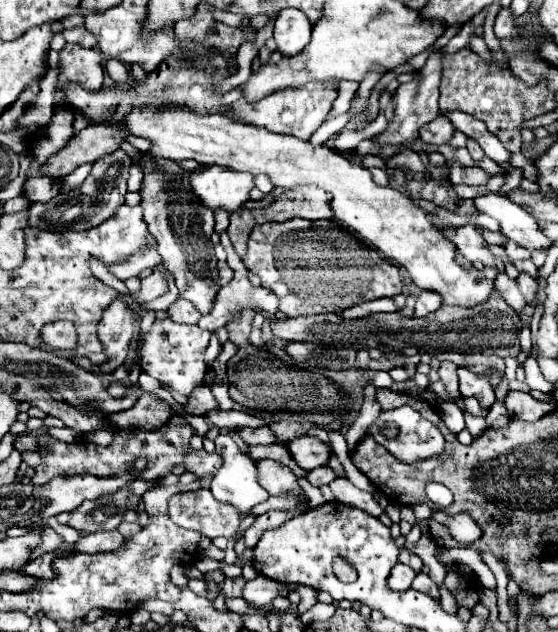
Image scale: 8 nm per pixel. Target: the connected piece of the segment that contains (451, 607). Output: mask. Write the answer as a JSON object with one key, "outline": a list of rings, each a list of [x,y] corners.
{"outline":[[[441,587],[439,591],[441,591],[441,607],[451,615],[457,615],[457,603],[455,603],[455,597],[449,593],[449,589]]]}

